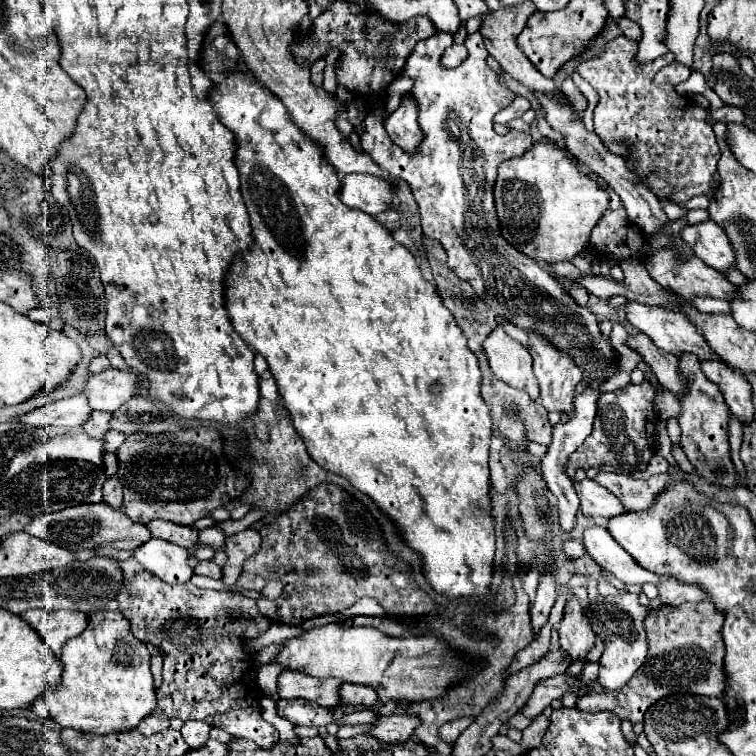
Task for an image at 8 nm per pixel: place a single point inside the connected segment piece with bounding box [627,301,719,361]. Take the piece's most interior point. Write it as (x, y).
(670, 331)

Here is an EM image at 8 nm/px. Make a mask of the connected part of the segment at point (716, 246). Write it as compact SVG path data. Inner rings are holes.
M711 219L683 229L681 237L695 251L695 255L709 267L727 273L735 267L735 251L725 235L725 229Z

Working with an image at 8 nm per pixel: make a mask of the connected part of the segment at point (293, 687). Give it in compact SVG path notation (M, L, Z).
M281 671L281 675L277 677L277 693L281 699L301 697L315 701L317 705L323 705L327 709L341 703L337 693L339 685L339 679L315 679L301 671Z

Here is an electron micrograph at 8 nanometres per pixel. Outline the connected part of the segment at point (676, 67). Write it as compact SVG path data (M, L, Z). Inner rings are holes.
M669 63L669 65L665 65L665 67L655 75L655 83L677 85L677 83L683 83L689 75L691 75L691 69L689 69L689 67L681 65L681 63Z

